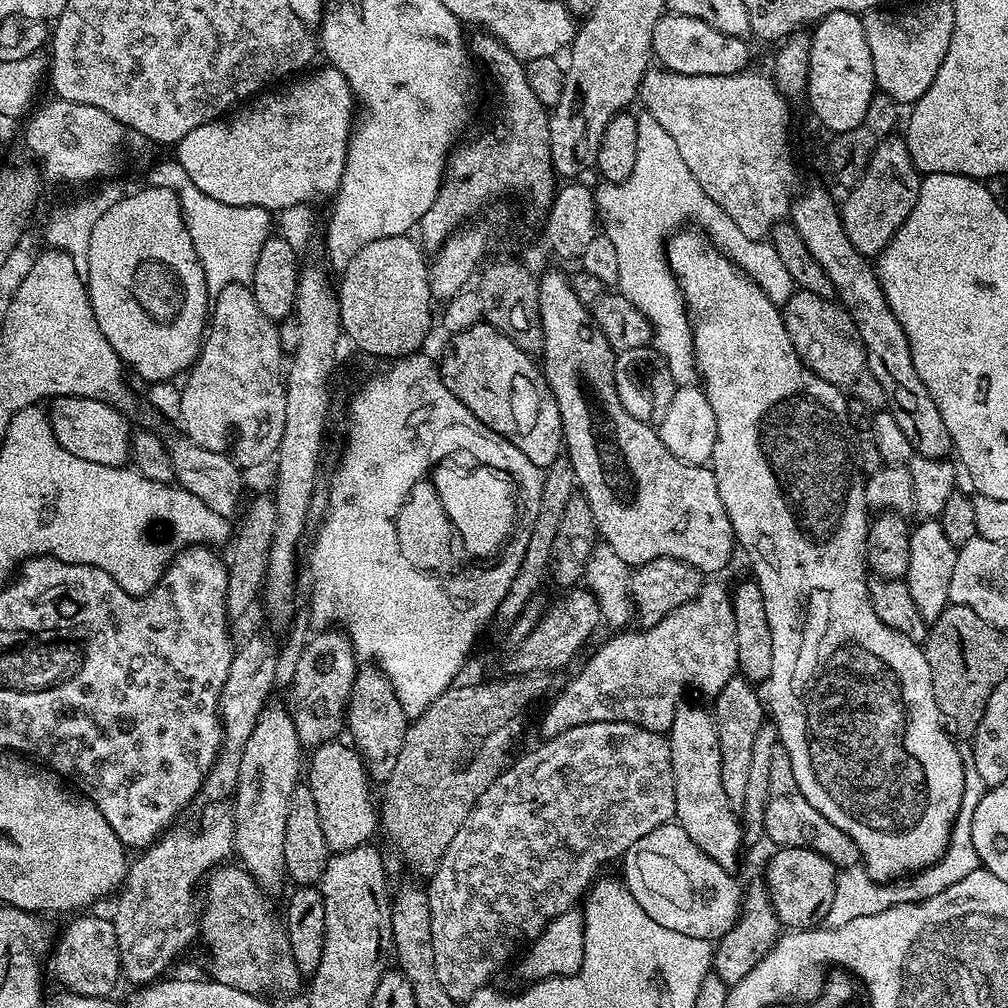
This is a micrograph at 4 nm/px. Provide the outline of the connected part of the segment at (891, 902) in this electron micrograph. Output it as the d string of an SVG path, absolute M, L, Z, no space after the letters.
M961 743L959 750L964 771L962 806L958 810L955 822L952 823L952 833L948 839L948 848L944 856L937 864L932 864L929 868L923 868L920 872L911 873L907 878L891 882L874 879L868 873L868 869L863 866L839 869L834 886L834 903L830 905L830 914L826 914L823 927L846 926L846 922L854 922L854 918L882 914L882 910L893 908L895 904L918 904L921 900L929 900L934 898L934 894L942 894L942 890L954 886L954 882L962 882L966 874L974 874L974 870L982 866L978 858L978 850L974 850L972 823L974 822L974 810L980 799L984 797L986 789L974 763L974 750L971 743Z

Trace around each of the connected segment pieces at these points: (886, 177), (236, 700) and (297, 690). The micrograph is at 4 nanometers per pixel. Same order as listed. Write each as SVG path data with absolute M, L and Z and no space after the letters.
M893 134L878 142L862 178L839 205L842 226L846 230L846 238L854 242L854 250L869 258L879 257L880 251L892 241L902 222L906 222L910 210L914 210L921 179L903 135Z
M268 636L247 637L244 645L237 647L232 654L230 674L222 686L220 695L220 722L224 730L224 742L220 745L220 752L208 771L202 789L203 799L224 800L233 795L238 782L238 766L242 766L242 750L250 734L254 734L254 726L262 714L262 710L269 703L270 695L275 689L274 670L277 655L277 645L272 645Z
M320 630L309 639L298 661L294 682L290 685L290 711L301 744L315 750L320 745L337 739L341 735L339 732L345 731L348 699L356 681L357 671L356 651L343 631Z

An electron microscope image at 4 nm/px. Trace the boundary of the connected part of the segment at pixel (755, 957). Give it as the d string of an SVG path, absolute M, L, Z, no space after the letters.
M757 882L750 885L743 893L740 917L736 919L736 925L715 941L710 957L711 971L730 986L742 982L742 978L746 978L746 974L750 974L750 970L754 970L754 966L764 960L765 954L776 945L781 935L782 925L772 905L767 884Z

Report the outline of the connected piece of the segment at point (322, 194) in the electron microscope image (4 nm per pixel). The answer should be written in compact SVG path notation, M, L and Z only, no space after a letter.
M313 67L307 74L297 75L283 86L249 99L219 120L194 126L194 130L174 146L174 159L186 170L186 178L190 178L202 194L210 194L210 198L218 198L218 202L226 202L226 206L258 206L273 214L279 213L281 208L311 205L312 200L327 201L335 197L342 182L348 140L354 127L354 97L337 68L323 67Z

